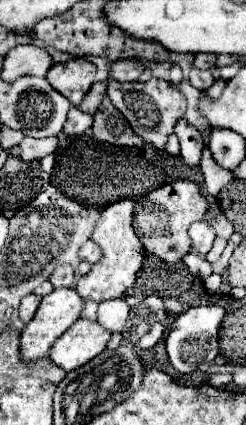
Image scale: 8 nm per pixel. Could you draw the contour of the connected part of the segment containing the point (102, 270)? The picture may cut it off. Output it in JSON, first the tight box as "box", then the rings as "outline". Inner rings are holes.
{"box":[76,199,144,302],"outline":[[[130,199],[119,200],[102,210],[92,240],[102,248],[104,256],[96,264],[92,264],[92,270],[86,276],[80,276],[80,280],[76,282],[76,290],[84,300],[100,302],[108,298],[122,298],[124,292],[134,284],[136,274],[140,272],[140,266],[144,262],[144,250],[132,230],[133,210],[134,202]]]}

